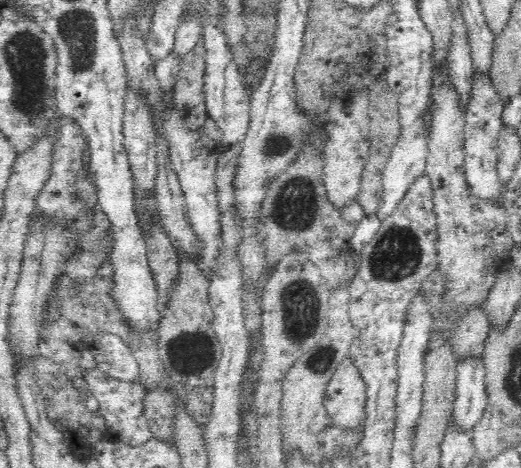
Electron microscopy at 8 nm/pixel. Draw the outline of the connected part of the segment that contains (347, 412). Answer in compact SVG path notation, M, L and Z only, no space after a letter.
M348 356L337 367L337 371L327 384L324 406L333 425L344 429L363 427L366 420L367 386L361 373Z

